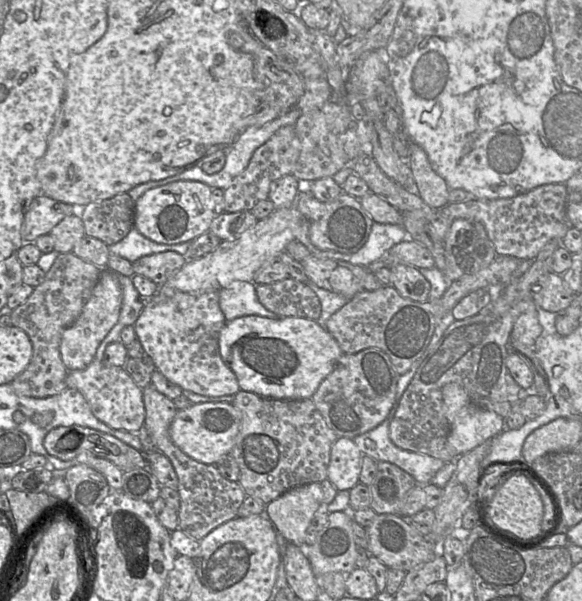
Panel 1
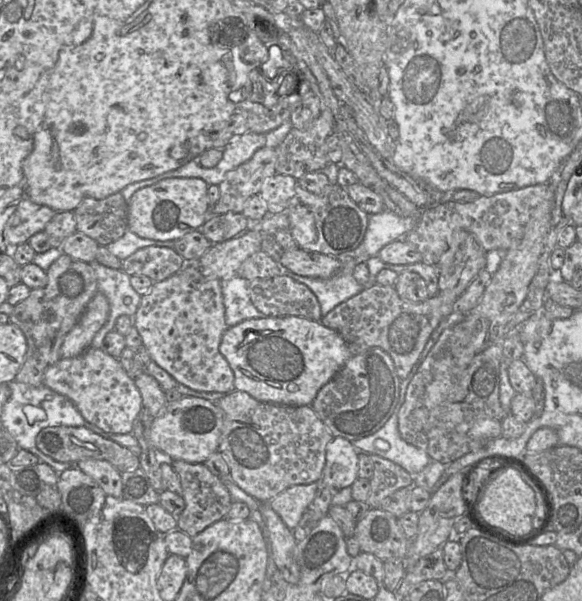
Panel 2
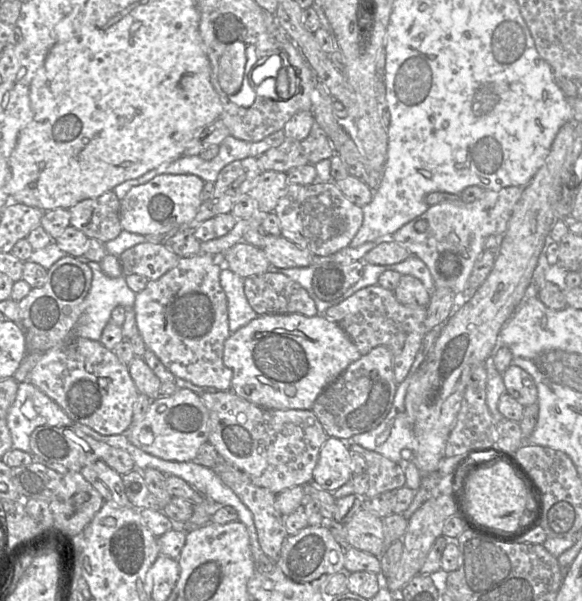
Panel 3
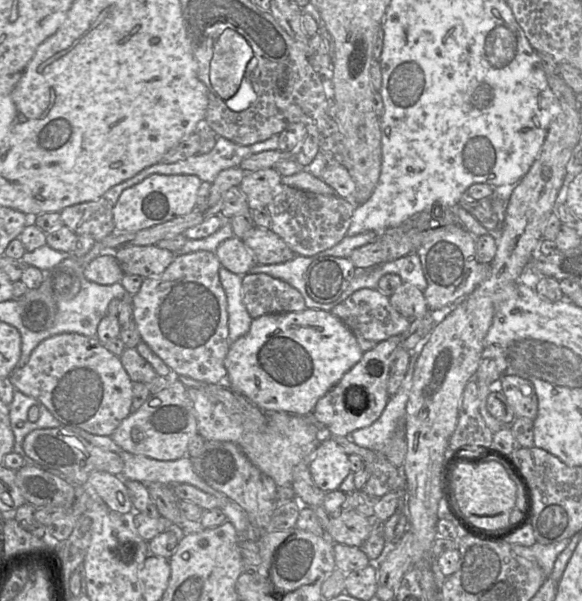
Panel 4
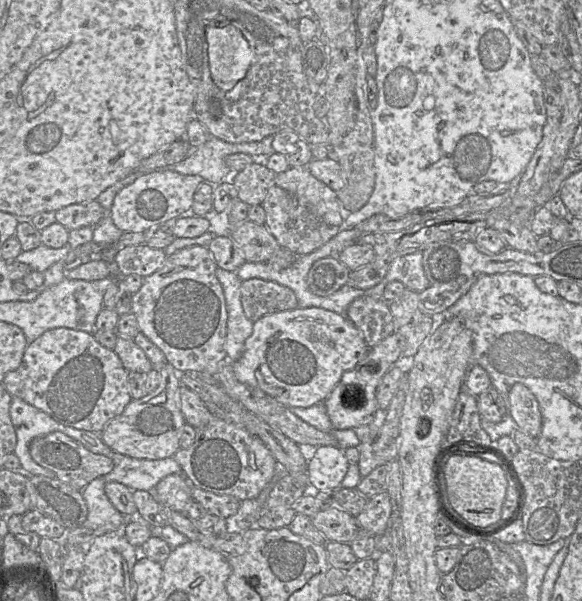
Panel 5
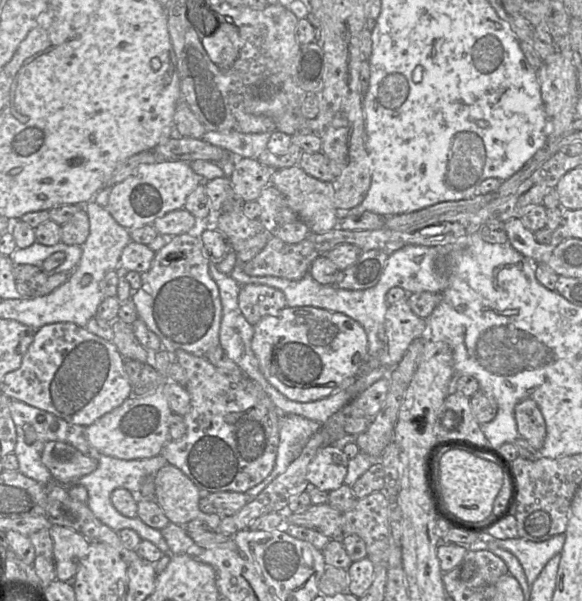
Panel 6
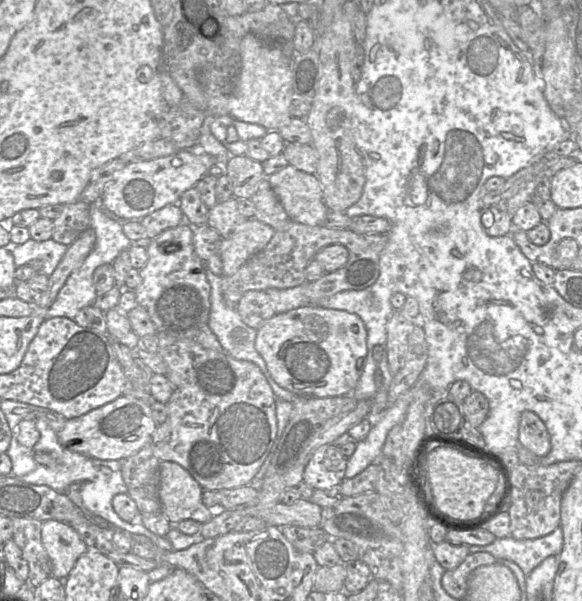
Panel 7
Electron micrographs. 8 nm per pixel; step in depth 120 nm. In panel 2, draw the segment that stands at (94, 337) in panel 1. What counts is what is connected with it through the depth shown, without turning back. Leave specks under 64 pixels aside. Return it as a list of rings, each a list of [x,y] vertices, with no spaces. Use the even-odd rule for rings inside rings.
[[[97,292],[84,313],[65,336],[60,348],[61,358],[72,358],[91,347],[92,339],[108,319],[110,306],[107,298]]]

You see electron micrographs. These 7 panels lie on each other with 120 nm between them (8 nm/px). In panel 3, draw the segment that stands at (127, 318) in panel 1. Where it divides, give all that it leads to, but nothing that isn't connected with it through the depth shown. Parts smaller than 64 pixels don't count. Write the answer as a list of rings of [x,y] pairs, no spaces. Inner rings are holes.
[[[81,260],[92,271],[92,283],[73,335],[99,341],[104,327],[111,320],[112,310],[117,306],[133,308],[137,293],[128,287],[124,276],[110,278],[101,271],[99,263]]]

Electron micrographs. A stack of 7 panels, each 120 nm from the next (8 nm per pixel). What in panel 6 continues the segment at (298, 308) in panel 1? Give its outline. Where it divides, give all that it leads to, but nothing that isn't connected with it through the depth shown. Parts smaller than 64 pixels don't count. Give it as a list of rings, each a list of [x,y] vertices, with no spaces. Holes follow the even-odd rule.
[[[241,285],[238,296],[239,308],[252,326],[262,318],[271,316],[287,306],[284,293],[277,288],[260,285]]]

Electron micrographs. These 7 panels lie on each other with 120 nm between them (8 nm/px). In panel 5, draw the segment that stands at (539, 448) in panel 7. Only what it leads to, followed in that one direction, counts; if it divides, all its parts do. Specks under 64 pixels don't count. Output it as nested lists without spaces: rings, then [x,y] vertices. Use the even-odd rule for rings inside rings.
[[[516,383],[507,394],[509,414],[517,427],[530,436],[537,438],[541,431],[541,412],[538,401],[524,384]]]

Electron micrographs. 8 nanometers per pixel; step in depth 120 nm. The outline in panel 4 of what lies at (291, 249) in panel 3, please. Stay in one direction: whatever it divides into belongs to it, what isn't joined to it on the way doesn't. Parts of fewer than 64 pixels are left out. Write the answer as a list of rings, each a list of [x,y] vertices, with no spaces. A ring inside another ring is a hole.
[[[254,227],[241,240],[251,251],[256,264],[279,264],[295,257],[284,240],[271,229]]]

